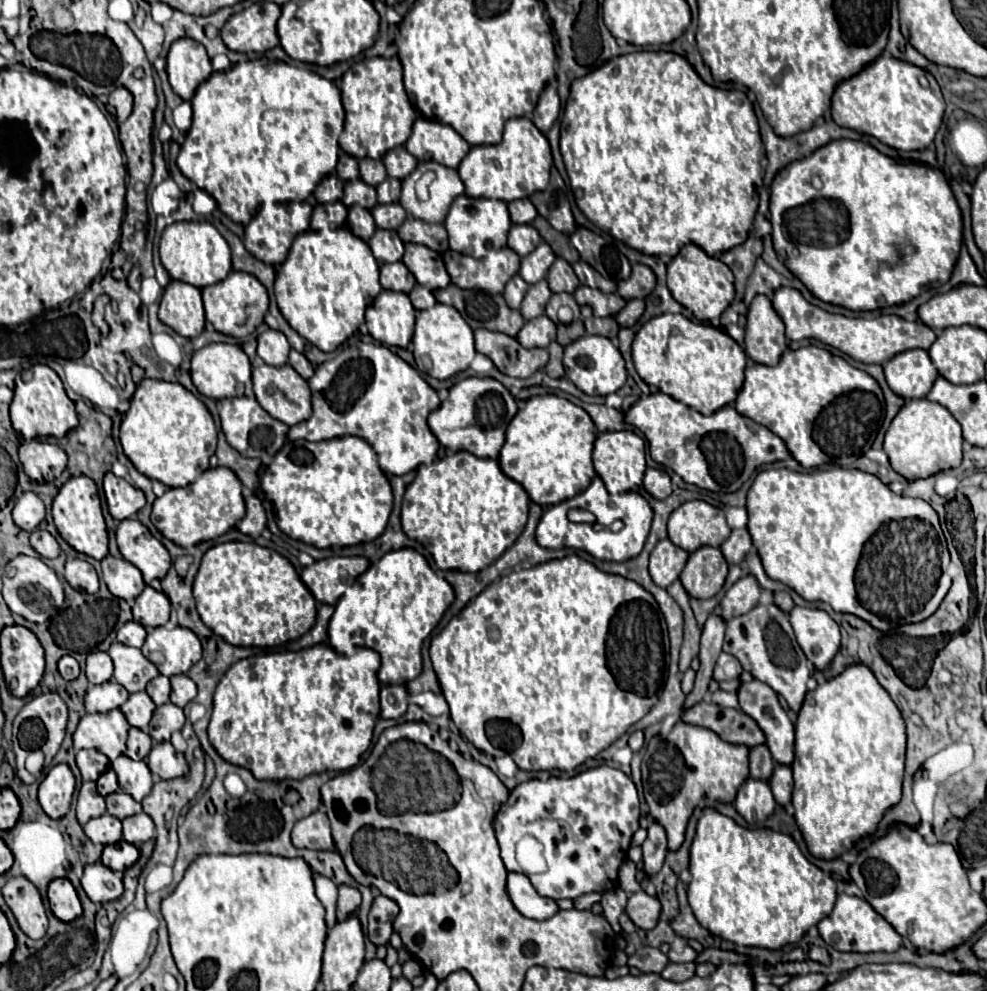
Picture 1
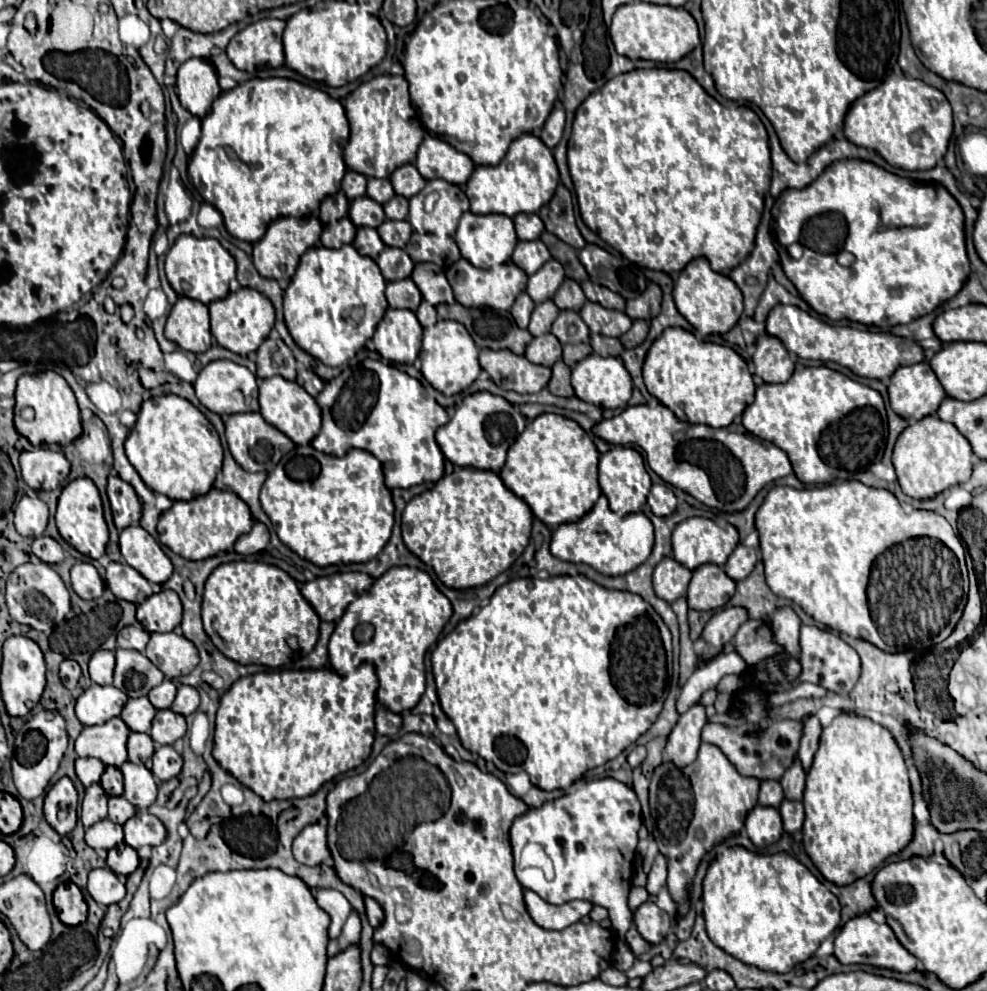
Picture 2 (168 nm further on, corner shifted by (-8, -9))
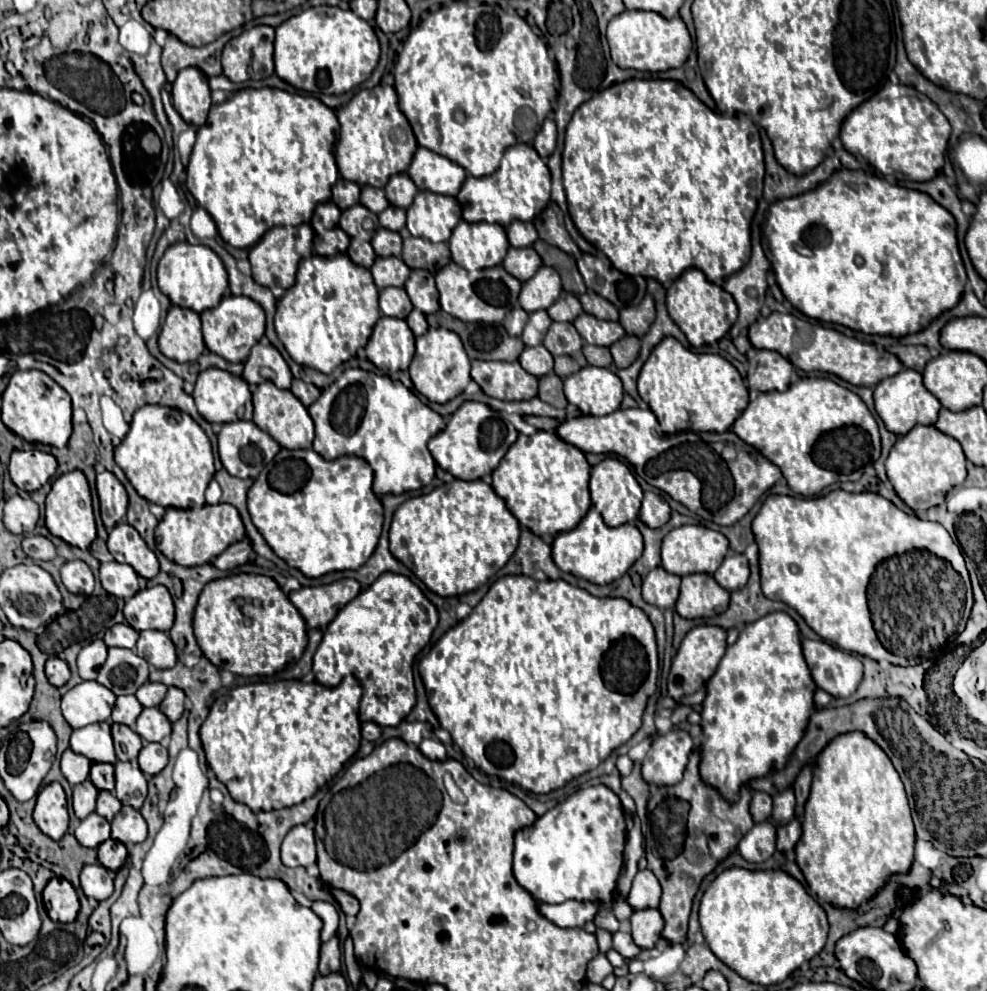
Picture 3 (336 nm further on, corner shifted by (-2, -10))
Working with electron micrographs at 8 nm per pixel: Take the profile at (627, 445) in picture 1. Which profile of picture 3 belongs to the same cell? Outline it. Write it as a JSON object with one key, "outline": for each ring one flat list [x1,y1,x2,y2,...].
{"outline":[[607,457,599,465,595,465,591,469,589,491,591,491,591,501,593,501,595,509,601,513,603,521,609,527,619,527,623,523,631,523,637,519,641,499,643,499,643,491,641,491,637,479,633,477,633,473,629,471,629,467,621,459]]}

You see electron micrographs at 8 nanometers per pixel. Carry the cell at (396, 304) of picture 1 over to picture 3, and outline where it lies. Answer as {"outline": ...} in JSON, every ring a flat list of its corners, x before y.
{"outline":[[381,317,373,329,371,341,365,347,367,359,385,373,405,371,415,353,415,335,405,321]]}

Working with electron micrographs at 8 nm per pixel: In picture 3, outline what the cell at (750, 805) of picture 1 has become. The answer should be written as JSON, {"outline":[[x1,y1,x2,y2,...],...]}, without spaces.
{"outline":[[763,821,741,839,739,853,749,863,763,863,775,853,775,823]]}

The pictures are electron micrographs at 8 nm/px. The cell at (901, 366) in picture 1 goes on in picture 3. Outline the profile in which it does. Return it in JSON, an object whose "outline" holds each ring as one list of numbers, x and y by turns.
{"outline":[[903,369,897,375,887,377,881,383,877,383,873,391,873,401,875,401,875,411,883,419,887,431,895,433,897,437,907,435,915,425,933,425,941,409,939,399,925,389,921,373,913,369]]}

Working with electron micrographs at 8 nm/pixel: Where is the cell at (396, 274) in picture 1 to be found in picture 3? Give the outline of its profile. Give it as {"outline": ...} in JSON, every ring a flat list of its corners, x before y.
{"outline":[[381,289,379,291,379,307,381,307,381,313,387,315,387,317,395,317,395,319,405,319,413,305,405,293,405,289]]}

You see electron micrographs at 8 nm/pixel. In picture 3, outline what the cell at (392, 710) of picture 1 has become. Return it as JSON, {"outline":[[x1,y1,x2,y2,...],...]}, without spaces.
{"outline":[[363,723,361,735,363,735,365,741,377,741,381,737,381,727,375,725,375,723]]}

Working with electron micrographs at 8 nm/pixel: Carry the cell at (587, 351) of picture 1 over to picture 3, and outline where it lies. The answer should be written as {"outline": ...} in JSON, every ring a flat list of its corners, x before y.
{"outline":[[583,367,565,381,565,397,583,415,609,415,623,399,621,379,603,367]]}

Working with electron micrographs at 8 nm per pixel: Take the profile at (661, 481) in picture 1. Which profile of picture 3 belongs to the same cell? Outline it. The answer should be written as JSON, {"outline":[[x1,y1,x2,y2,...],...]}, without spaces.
{"outline":[[647,491,643,497,641,511,639,511,639,519,651,529,659,529,669,521,669,517,671,517,671,509,667,501,661,495]]}

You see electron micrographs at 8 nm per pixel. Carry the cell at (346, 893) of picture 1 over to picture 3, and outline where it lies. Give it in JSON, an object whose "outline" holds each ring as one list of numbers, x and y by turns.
{"outline":[[333,937,333,939,329,939,327,943,321,945,319,975,339,973,339,969,341,969,341,951,339,951,339,941,337,941,337,937]]}

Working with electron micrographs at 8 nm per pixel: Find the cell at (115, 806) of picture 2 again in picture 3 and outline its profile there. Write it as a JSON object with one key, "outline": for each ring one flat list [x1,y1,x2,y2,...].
{"outline":[[99,791,95,811,97,811,101,817,105,817,107,821,111,821,119,809,121,809,121,803,119,803,119,799,117,799,113,793,109,793,109,791]]}

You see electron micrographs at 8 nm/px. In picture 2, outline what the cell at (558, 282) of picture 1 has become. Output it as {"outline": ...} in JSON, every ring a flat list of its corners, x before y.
{"outline":[[565,278,561,288,555,292,553,302,561,310,575,310,575,312,579,312,583,308,583,304,587,302,587,298,585,298,579,282,575,282,571,278]]}

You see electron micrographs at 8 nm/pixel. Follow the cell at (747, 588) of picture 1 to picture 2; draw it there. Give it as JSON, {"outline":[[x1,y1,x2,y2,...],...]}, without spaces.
{"outline":[[731,606,731,608,725,608,725,610,717,612,707,622,707,626,703,630,703,636,701,636,709,644,709,648,711,648,709,654,703,656,701,660,713,658,721,650,721,646,727,644,735,636,735,632,739,630,739,626,743,622,747,622,747,620,749,620,749,614,741,606]]}

